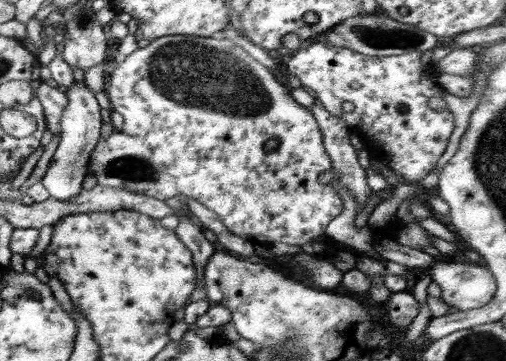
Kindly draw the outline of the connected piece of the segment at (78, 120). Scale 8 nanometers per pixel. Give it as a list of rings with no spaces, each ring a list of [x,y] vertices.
[[[74,81],[67,90],[67,107],[63,110],[60,123],[60,142],[50,160],[50,166],[42,179],[43,187],[49,197],[58,200],[70,200],[77,195],[83,186],[83,180],[87,176],[87,167],[90,165],[92,151],[100,140],[102,126],[100,106],[95,94],[87,88],[84,81],[79,84]]]

